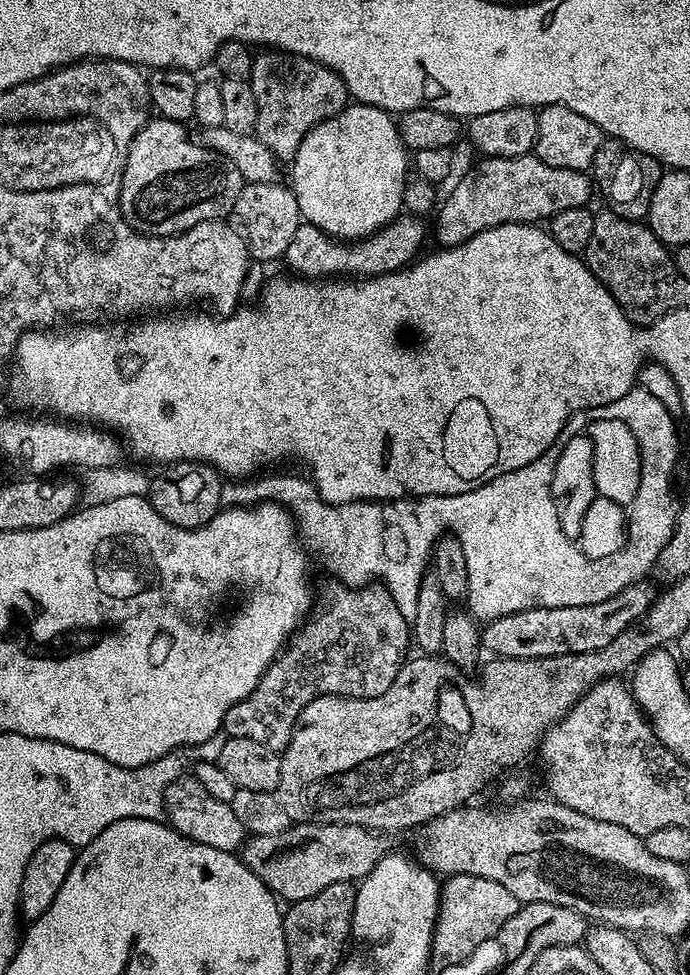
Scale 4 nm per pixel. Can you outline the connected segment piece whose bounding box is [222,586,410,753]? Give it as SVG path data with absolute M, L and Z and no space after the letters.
M351 586L339 587L340 588L330 589L321 600L319 597L318 607L309 615L307 620L303 621L299 631L289 639L280 655L277 656L276 659L273 660L272 665L264 671L262 678L258 682L258 686L254 686L254 690L246 699L239 700L237 704L230 706L230 710L226 710L226 718L224 719L222 728L228 736L233 736L234 738L250 738L254 742L262 742L262 746L266 746L270 750L281 753L290 742L290 734L294 730L298 714L314 698L318 698L319 696L357 696L358 698L374 698L378 694L386 694L386 690L390 690L390 682L394 682L398 670L404 665L404 661L409 655L410 621L401 614L398 610L398 606L388 592L388 589L383 586L365 586L363 588L354 588Z

